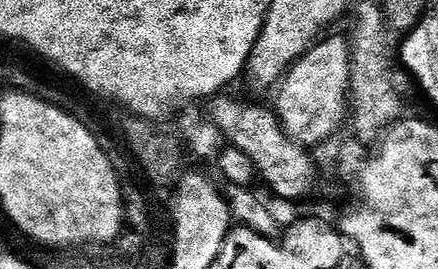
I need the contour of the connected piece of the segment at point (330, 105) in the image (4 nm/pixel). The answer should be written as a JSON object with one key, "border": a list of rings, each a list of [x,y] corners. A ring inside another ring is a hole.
{"border":[[[328,37],[316,42],[288,68],[279,82],[274,112],[280,126],[292,141],[305,147],[315,147],[337,136],[336,128],[345,124],[350,109],[350,67],[352,54],[347,40]]]}

